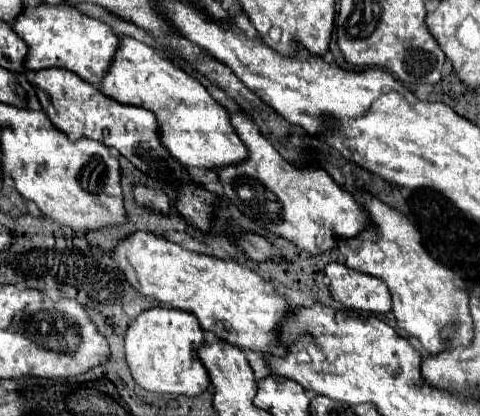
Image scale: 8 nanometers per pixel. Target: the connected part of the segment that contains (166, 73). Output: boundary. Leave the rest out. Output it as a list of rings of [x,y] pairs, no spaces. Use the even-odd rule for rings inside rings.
[[[122,38],[116,58],[106,72],[100,90],[120,104],[152,110],[160,122],[160,138],[166,150],[184,166],[216,170],[218,166],[240,164],[248,158],[248,148],[234,132],[230,114],[208,90],[190,74],[160,58],[156,50],[132,38]]]

